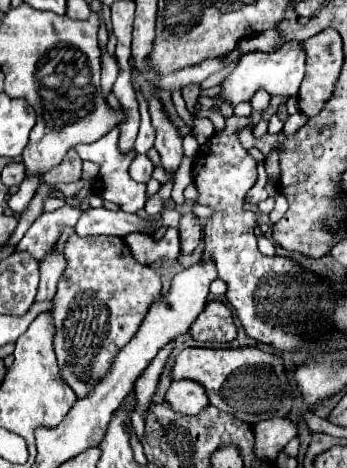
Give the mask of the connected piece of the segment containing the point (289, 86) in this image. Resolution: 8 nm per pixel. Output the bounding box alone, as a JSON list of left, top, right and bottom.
[221,40,305,106]

